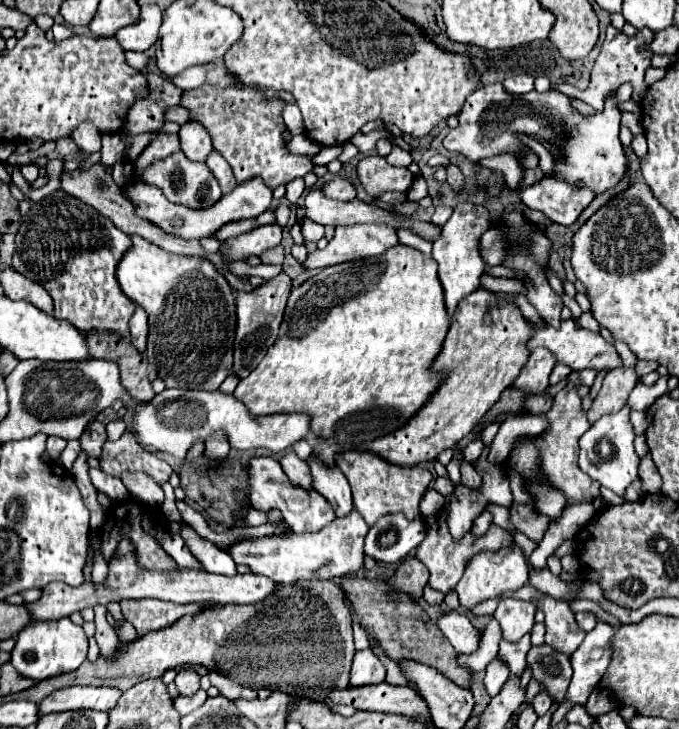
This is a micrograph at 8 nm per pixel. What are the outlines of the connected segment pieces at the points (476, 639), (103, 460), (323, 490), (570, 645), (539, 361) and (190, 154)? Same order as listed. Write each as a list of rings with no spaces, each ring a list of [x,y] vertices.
[[[448,611],[438,619],[438,627],[444,637],[452,643],[456,653],[470,655],[480,647],[480,631],[458,611]]]
[[[128,429],[118,441],[104,443],[98,461],[100,469],[112,477],[122,477],[126,471],[142,471],[150,475],[158,485],[162,485],[172,475],[172,467],[154,453],[146,451]]]
[[[310,461],[310,469],[314,477],[314,489],[326,497],[326,501],[334,507],[340,517],[346,517],[354,509],[354,503],[344,473],[338,467],[328,469],[320,461]]]
[[[540,593],[540,595],[542,597],[532,601],[532,603],[536,605],[536,609],[544,611],[544,615],[546,615],[546,619],[544,619],[544,623],[546,623],[544,643],[552,645],[560,653],[572,655],[578,649],[578,645],[584,641],[586,633],[576,625],[574,613],[570,611],[566,601],[548,597],[544,593]]]
[[[544,347],[534,349],[530,353],[524,369],[520,371],[520,377],[514,381],[514,385],[528,393],[544,391],[548,387],[548,375],[554,365],[556,365],[556,359],[552,357],[552,353],[548,349],[544,349]]]
[[[186,121],[180,129],[180,143],[182,151],[192,161],[206,161],[208,153],[212,151],[212,139],[208,131],[198,121]]]

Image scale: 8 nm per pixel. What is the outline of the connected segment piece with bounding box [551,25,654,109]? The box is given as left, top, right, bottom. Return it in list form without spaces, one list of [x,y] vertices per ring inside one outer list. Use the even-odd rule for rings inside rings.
[[[610,25],[606,29],[606,39],[602,43],[600,55],[598,55],[598,59],[594,61],[594,67],[592,67],[590,87],[586,91],[578,91],[568,83],[561,83],[552,84],[551,88],[557,89],[570,97],[580,99],[580,101],[592,105],[594,109],[602,109],[602,101],[606,97],[610,97],[622,83],[632,83],[634,99],[640,101],[644,97],[644,93],[646,93],[646,85],[642,81],[644,81],[644,71],[650,67],[650,59],[652,59],[652,51],[648,49],[648,45],[652,41],[652,35],[654,33],[650,29],[638,29],[638,33],[634,37],[628,37],[628,35],[624,35],[622,31],[618,31],[618,29],[614,29]]]

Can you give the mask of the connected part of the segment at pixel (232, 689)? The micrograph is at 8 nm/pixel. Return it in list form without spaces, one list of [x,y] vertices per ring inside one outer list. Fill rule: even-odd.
[[[216,673],[216,679],[210,679],[214,687],[218,687],[218,691],[228,697],[228,699],[256,699],[258,697],[258,691],[250,689],[250,687],[242,687],[242,685],[236,685],[234,681],[228,681],[226,677],[220,677]]]

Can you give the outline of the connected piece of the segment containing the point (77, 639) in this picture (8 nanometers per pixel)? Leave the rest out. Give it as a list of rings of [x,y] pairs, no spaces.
[[[68,617],[58,619],[58,621],[46,621],[46,623],[34,621],[34,623],[28,623],[18,633],[16,645],[10,653],[12,655],[10,663],[22,677],[42,681],[42,679],[78,669],[86,659],[86,651],[88,651],[88,637],[84,635],[82,627],[74,625]]]

